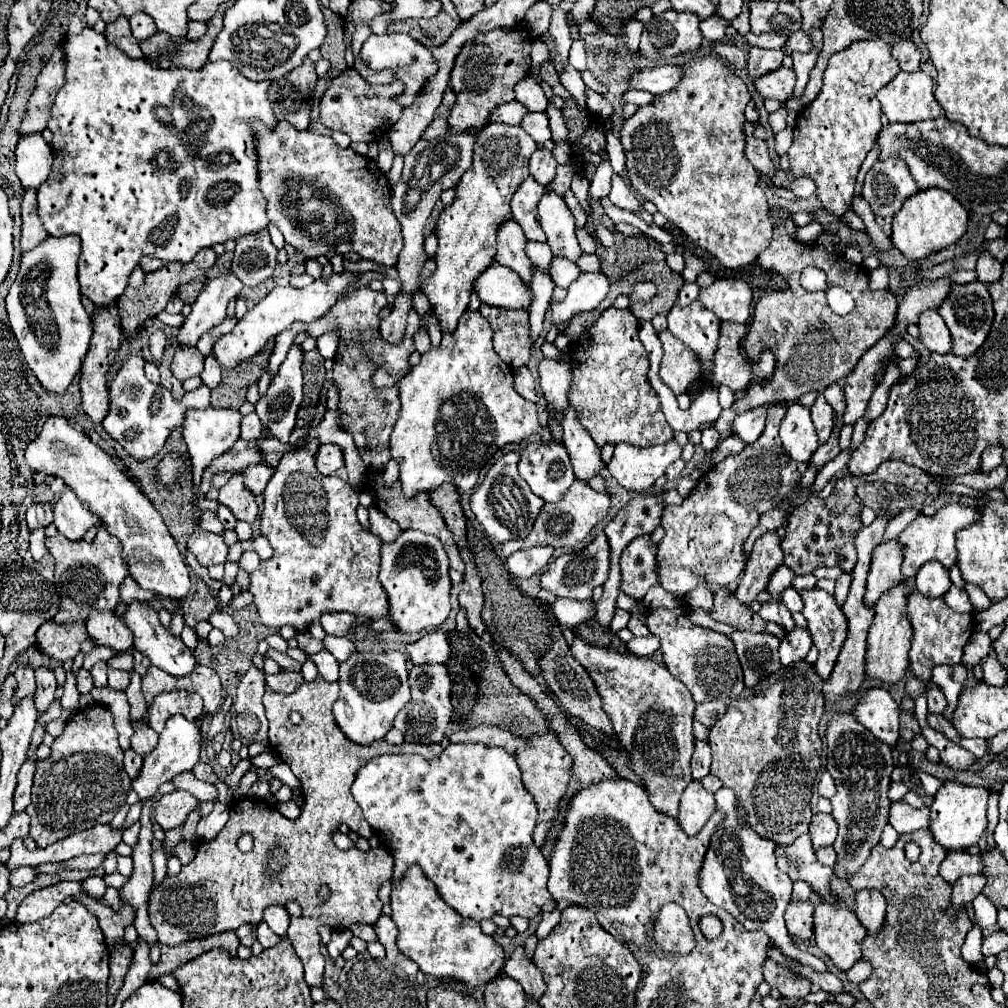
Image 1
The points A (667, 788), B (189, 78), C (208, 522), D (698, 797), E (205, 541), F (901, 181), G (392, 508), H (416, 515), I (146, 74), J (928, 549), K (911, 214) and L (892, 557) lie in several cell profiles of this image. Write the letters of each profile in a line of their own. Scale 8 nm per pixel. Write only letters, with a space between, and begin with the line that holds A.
A
B I
C
D
E
F
G H
J
K
L

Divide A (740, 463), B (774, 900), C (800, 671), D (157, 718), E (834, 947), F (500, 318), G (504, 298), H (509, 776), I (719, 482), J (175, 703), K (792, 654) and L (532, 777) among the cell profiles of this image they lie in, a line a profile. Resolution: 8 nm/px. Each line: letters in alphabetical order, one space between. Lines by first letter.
A I
B
C
D J
E
F
G
H
K
L

